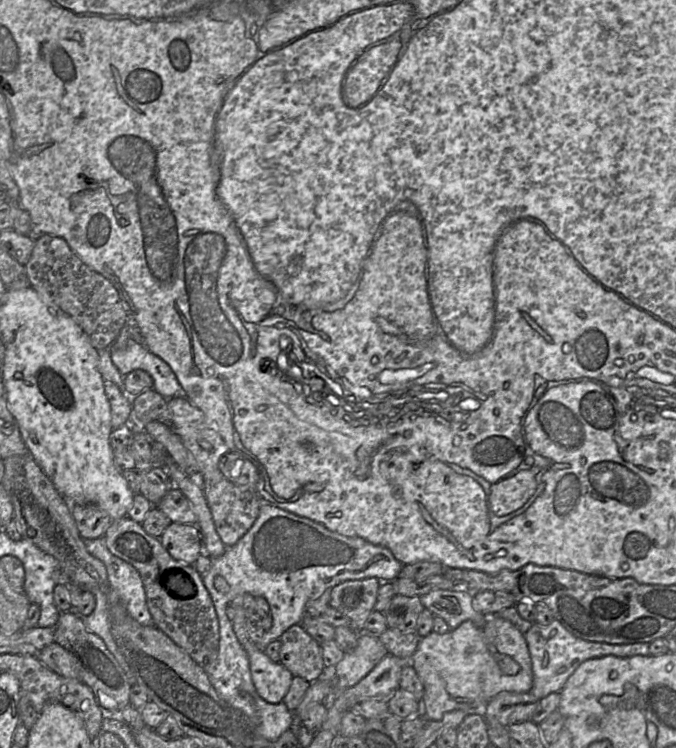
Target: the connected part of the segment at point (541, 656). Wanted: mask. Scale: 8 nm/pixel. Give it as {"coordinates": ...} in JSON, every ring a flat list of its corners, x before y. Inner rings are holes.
{"coordinates":[[553,620,548,625,533,623,532,627,523,635,528,646,533,671,533,686,529,692,539,700,552,692,560,692,569,676,586,660,608,655,621,658,649,655,649,643,608,644,590,642,577,638,557,620]]}

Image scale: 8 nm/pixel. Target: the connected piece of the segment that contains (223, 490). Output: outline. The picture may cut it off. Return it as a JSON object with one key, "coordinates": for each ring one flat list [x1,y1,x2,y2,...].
{"coordinates":[[227,477,219,482,203,480,202,489,210,508,216,531,226,547,235,545,255,523,262,499,256,489,240,487]]}

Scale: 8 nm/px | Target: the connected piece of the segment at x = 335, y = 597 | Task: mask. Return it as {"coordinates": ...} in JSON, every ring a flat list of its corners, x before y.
{"coordinates":[[375,577,341,582,330,589,331,605,349,621,355,633,364,633,368,616,374,610,381,581]]}

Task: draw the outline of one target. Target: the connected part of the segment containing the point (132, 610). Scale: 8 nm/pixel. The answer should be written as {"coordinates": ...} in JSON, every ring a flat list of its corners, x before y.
{"coordinates":[[104,536,84,539,84,543,87,551,105,564,109,583,131,617,141,625,154,626,138,570,113,555,107,548]]}

